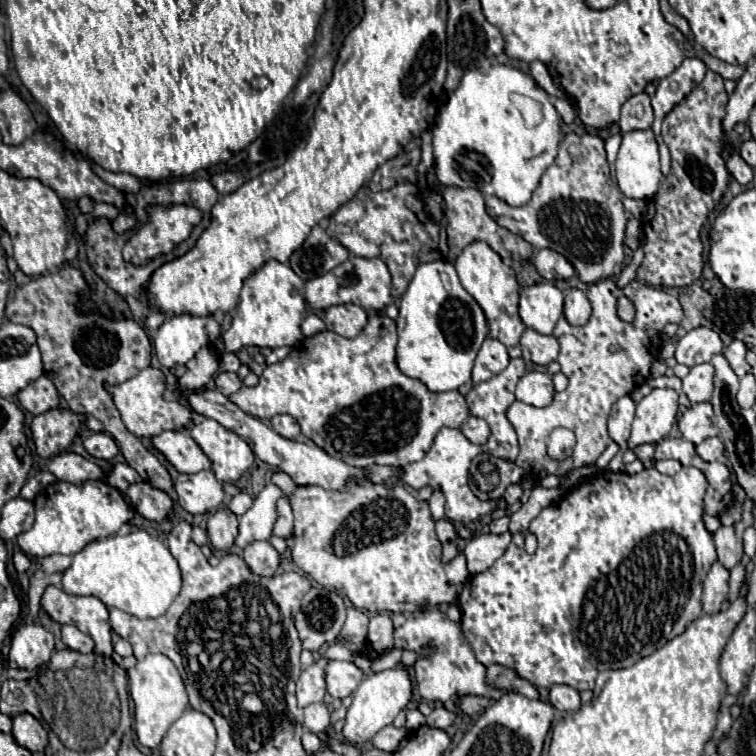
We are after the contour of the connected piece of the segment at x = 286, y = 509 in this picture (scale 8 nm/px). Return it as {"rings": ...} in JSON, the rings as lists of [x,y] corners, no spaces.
{"rings":[[[281,496],[281,500],[277,500],[277,522],[273,528],[275,536],[287,538],[293,532],[293,512],[289,506],[289,500],[285,496]]]}

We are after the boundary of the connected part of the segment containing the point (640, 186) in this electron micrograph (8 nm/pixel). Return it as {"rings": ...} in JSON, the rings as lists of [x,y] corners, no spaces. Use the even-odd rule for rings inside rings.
{"rings":[[[637,130],[637,132],[621,132],[621,148],[615,158],[615,178],[617,186],[627,198],[637,198],[637,200],[649,200],[663,178],[661,168],[659,168],[659,150],[657,142],[651,130]]]}

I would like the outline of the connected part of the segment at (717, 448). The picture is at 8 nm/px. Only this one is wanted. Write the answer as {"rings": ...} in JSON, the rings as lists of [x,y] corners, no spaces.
{"rings":[[[715,436],[715,438],[707,438],[705,442],[701,442],[697,446],[697,454],[707,460],[707,462],[713,462],[713,460],[719,460],[723,456],[723,442]]]}

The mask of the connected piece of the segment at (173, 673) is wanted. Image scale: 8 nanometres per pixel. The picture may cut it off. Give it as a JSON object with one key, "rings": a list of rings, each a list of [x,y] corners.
{"rings":[[[149,654],[145,660],[137,662],[133,668],[127,670],[129,676],[129,694],[135,702],[135,732],[137,740],[145,748],[157,748],[161,744],[161,738],[181,716],[181,712],[187,710],[187,692],[183,686],[183,680],[175,668],[175,664],[163,656],[163,654]]]}

